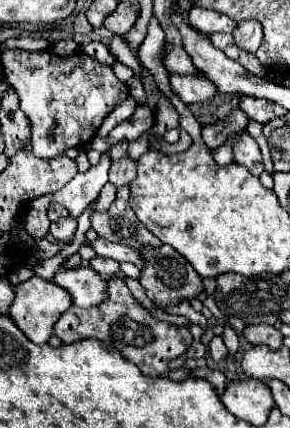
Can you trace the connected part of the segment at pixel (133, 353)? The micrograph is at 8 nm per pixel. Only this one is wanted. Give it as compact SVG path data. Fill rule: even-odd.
M122 278L108 280L108 300L100 306L92 308L78 308L72 306L66 310L60 320L54 326L54 334L62 342L74 342L80 338L96 338L104 344L114 346L120 350L120 354L136 364L142 374L146 376L166 376L168 362L180 354L186 352L186 348L192 344L192 334L186 326L176 326L170 322L156 320L130 292L126 282Z

